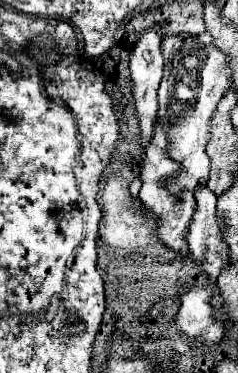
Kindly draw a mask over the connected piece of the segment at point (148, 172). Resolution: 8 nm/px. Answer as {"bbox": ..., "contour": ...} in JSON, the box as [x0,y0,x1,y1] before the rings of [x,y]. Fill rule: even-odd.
{"bbox":[139,126,195,258],"contour":[[[155,126],[155,136],[151,138],[151,142],[145,150],[145,162],[143,162],[143,170],[141,170],[143,188],[139,192],[139,198],[141,198],[143,208],[159,218],[159,228],[157,228],[159,240],[165,246],[169,246],[171,250],[175,250],[177,254],[181,254],[181,258],[185,258],[187,256],[185,232],[191,222],[191,214],[195,212],[195,198],[191,194],[187,194],[187,198],[183,198],[183,202],[179,202],[179,206],[175,206],[175,202],[171,202],[171,194],[167,194],[167,190],[163,190],[163,178],[167,178],[167,174],[179,172],[179,164],[171,162],[171,158],[167,158],[167,154],[163,154],[163,146],[167,146],[167,138],[165,138],[163,130],[159,130],[159,126]]]}

